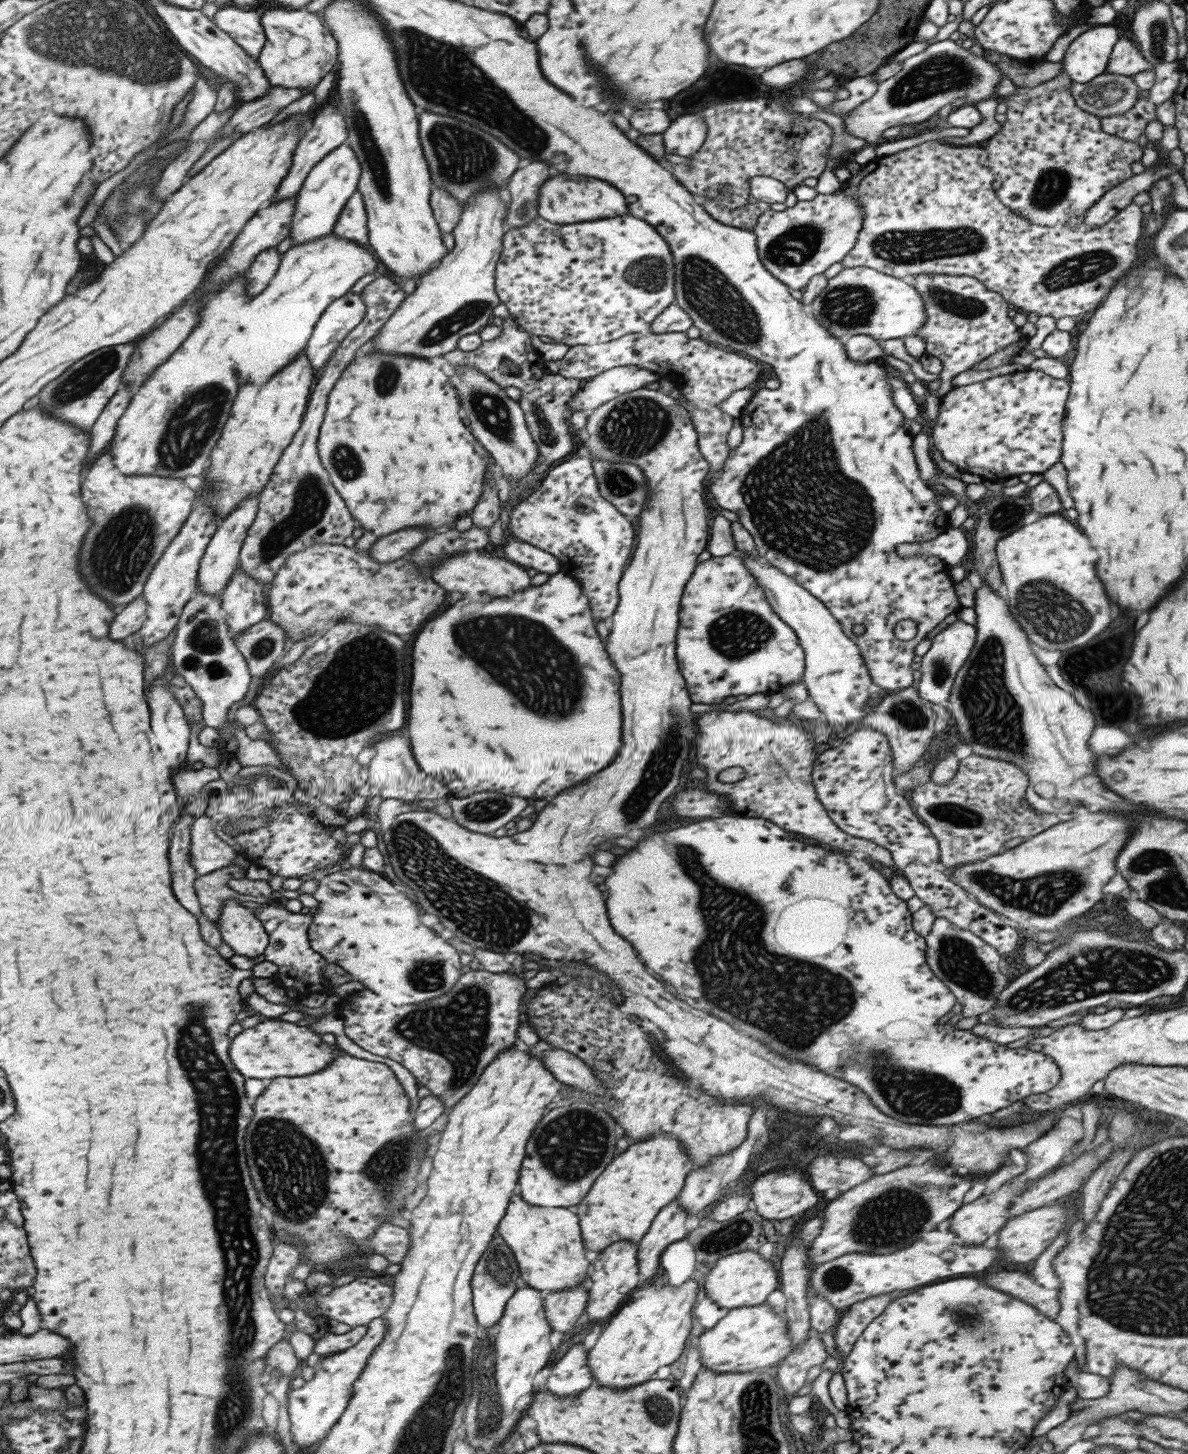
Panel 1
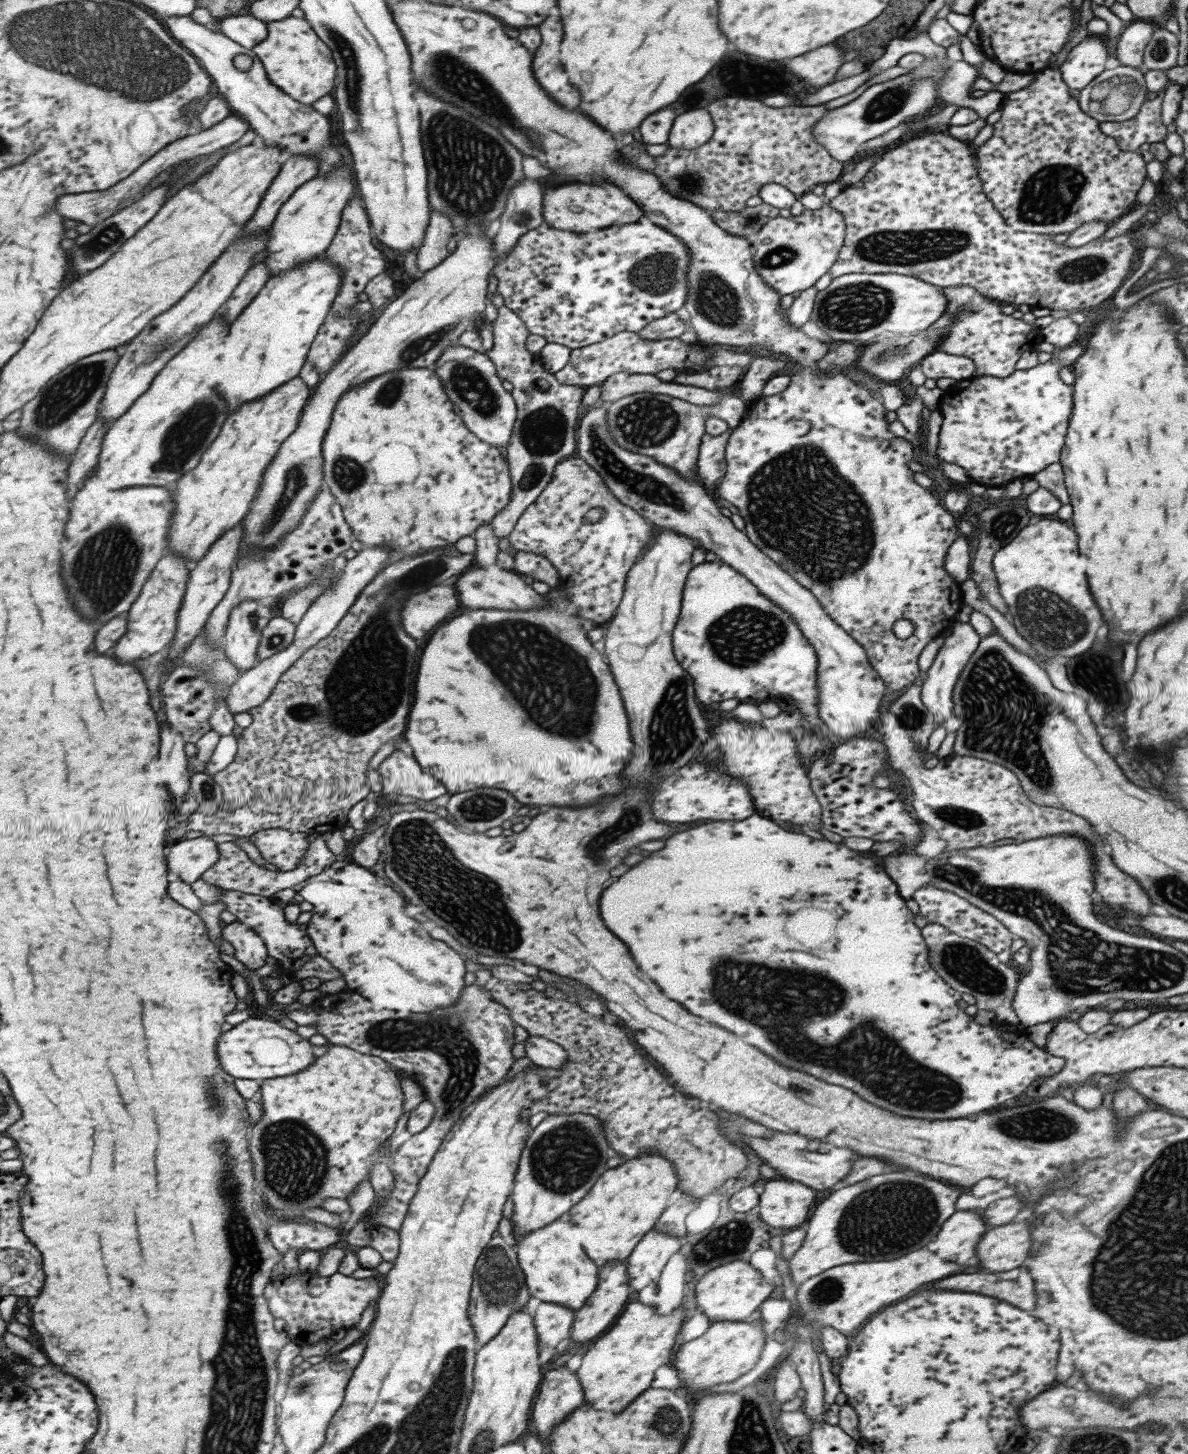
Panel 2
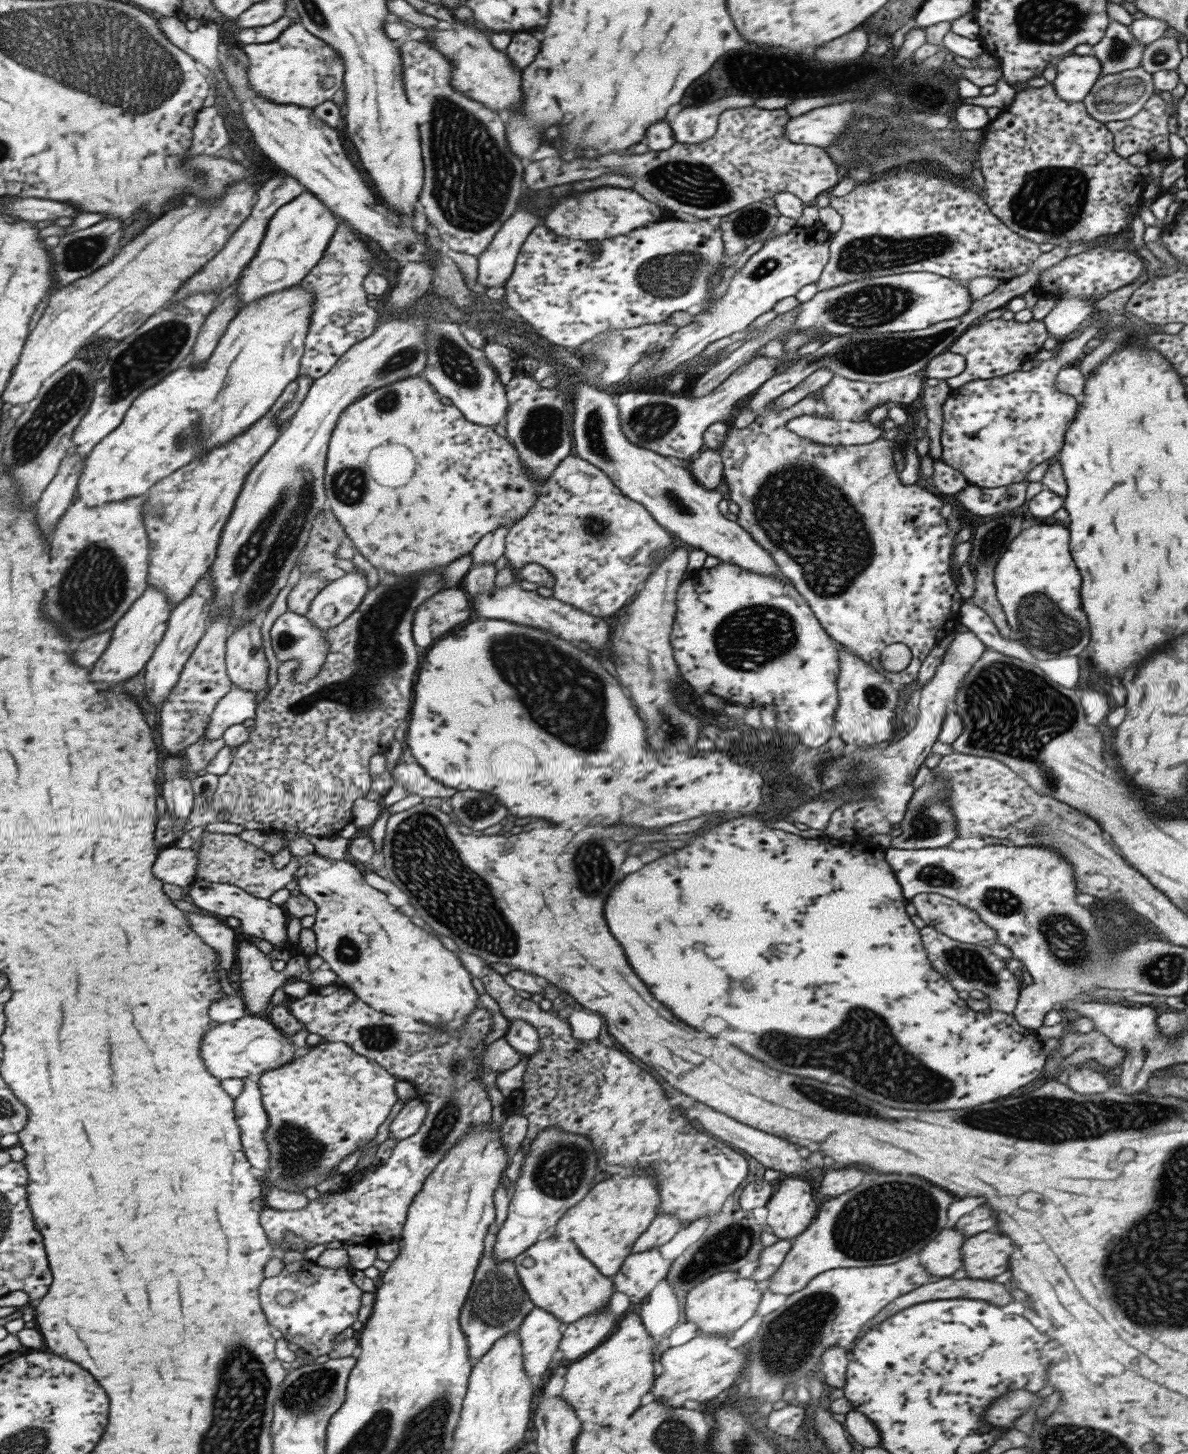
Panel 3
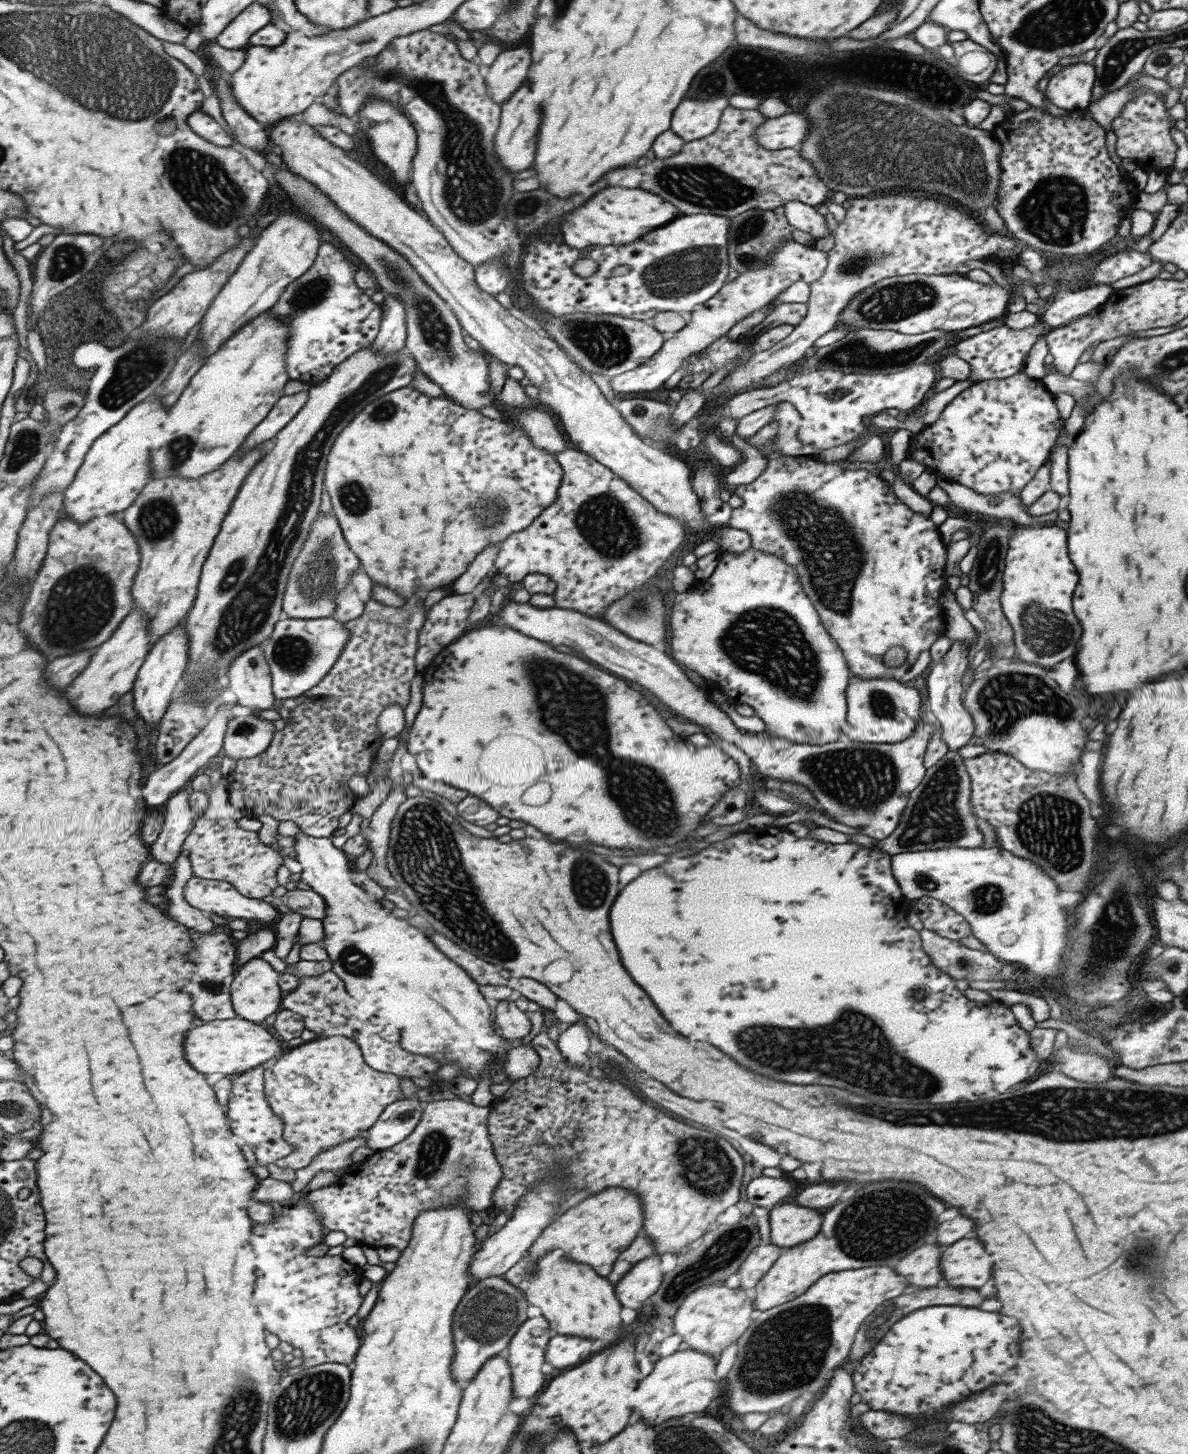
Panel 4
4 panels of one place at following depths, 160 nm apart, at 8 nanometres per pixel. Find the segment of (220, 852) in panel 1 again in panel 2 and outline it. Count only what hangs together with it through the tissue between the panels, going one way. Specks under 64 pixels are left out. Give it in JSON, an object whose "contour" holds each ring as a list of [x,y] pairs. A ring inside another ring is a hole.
{"contour":[[[207,835],[179,840],[169,847],[168,859],[174,878],[193,884],[206,870],[219,862],[221,853],[215,840]]]}

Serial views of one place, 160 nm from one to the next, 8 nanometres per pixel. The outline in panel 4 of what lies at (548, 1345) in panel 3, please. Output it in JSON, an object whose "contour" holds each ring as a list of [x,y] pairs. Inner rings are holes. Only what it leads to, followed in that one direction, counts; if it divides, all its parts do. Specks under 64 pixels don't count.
{"contour":[[[539,1315],[532,1318],[526,1318],[515,1331],[515,1334],[510,1338],[508,1345],[504,1350],[504,1355],[510,1366],[512,1398],[527,1396],[533,1398],[541,1392],[543,1386],[543,1372],[541,1365],[544,1363],[544,1352],[549,1337],[548,1322]]]}

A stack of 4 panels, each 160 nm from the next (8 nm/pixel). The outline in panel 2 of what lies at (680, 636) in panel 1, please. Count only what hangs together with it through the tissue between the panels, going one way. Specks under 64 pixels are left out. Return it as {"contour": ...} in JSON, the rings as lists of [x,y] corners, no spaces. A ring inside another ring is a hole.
{"contour":[[[722,560],[700,562],[686,577],[680,613],[672,630],[672,650],[679,666],[692,678],[694,697],[705,704],[737,698],[757,705],[777,702],[781,695],[797,702],[793,708],[804,714],[801,726],[818,734],[823,725],[816,707],[815,649],[803,638],[792,618],[767,600],[742,574]]]}

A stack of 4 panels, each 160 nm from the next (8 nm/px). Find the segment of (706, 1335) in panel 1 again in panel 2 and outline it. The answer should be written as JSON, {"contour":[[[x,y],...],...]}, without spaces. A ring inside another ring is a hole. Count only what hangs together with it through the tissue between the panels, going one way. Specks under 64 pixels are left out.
{"contour":[[[715,1321],[702,1335],[679,1346],[673,1366],[678,1376],[688,1384],[684,1386],[688,1390],[695,1394],[705,1390],[709,1392],[711,1386],[731,1382],[751,1370],[759,1360],[766,1337],[759,1325],[744,1321]]]}

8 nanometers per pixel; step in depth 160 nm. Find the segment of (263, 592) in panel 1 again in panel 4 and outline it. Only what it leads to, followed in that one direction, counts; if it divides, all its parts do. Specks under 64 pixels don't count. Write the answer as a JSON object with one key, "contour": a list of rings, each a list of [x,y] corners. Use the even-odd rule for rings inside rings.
{"contour":[[[255,646],[255,648],[243,652],[243,656],[235,659],[231,663],[227,676],[228,686],[236,695],[237,704],[247,706],[256,712],[267,710],[267,708],[277,709],[280,704],[274,693],[274,678],[271,674],[271,667],[261,646]]]}

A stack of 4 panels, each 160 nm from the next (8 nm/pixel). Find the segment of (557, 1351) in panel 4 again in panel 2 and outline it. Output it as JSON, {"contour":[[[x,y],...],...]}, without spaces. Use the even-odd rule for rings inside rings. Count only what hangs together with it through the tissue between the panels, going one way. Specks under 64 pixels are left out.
{"contour":[[[614,1260],[598,1267],[598,1281],[595,1290],[585,1300],[583,1306],[574,1311],[574,1319],[571,1327],[569,1339],[571,1342],[587,1342],[587,1340],[597,1339],[620,1315],[629,1296],[627,1263],[624,1260]]]}

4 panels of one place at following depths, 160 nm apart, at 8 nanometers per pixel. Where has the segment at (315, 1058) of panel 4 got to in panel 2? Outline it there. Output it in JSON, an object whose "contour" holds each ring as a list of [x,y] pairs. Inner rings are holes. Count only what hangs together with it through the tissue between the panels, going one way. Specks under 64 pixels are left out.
{"contour":[[[333,1045],[333,1048],[329,1050],[329,1054],[321,1056],[315,1066],[311,1066],[307,1072],[301,1072],[299,1076],[283,1076],[283,1078],[267,1079],[263,1082],[262,1092],[263,1094],[263,1120],[259,1124],[253,1126],[253,1140],[251,1140],[251,1154],[253,1154],[253,1160],[255,1160],[255,1176],[257,1180],[263,1182],[261,1190],[263,1194],[267,1196],[267,1202],[269,1206],[273,1206],[275,1210],[289,1210],[291,1218],[301,1218],[306,1210],[310,1208],[321,1208],[323,1202],[327,1198],[342,1198],[343,1200],[349,1200],[351,1194],[357,1190],[357,1186],[365,1180],[369,1181],[371,1178],[371,1170],[375,1166],[375,1162],[387,1154],[391,1154],[390,1158],[393,1158],[394,1153],[398,1150],[392,1147],[383,1147],[383,1144],[391,1138],[391,1134],[395,1132],[397,1128],[397,1122],[401,1120],[401,1114],[403,1114],[403,1106],[405,1106],[405,1094],[403,1094],[403,1088],[401,1088],[401,1080],[399,1076],[389,1068],[389,1064],[379,1056],[371,1056],[363,1054],[351,1047],[345,1048],[343,1045]]]}

